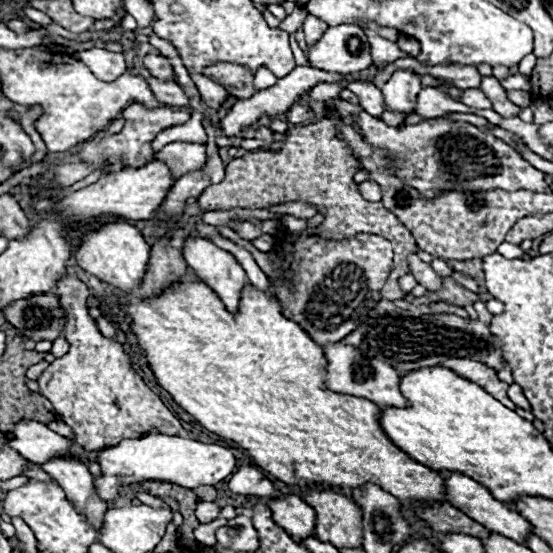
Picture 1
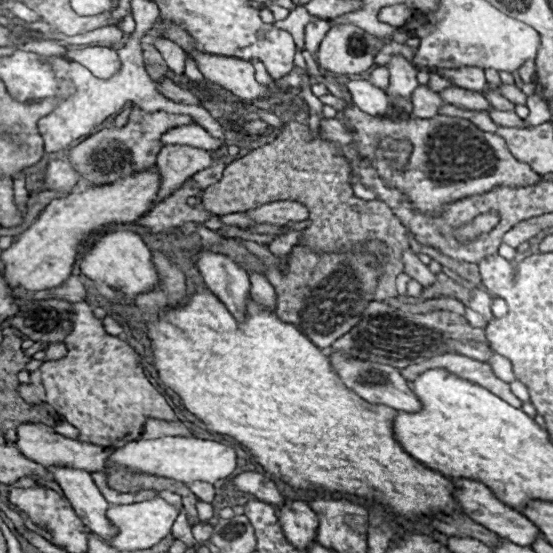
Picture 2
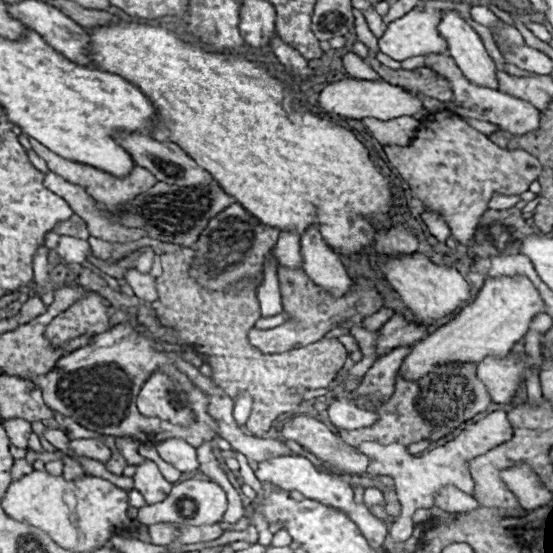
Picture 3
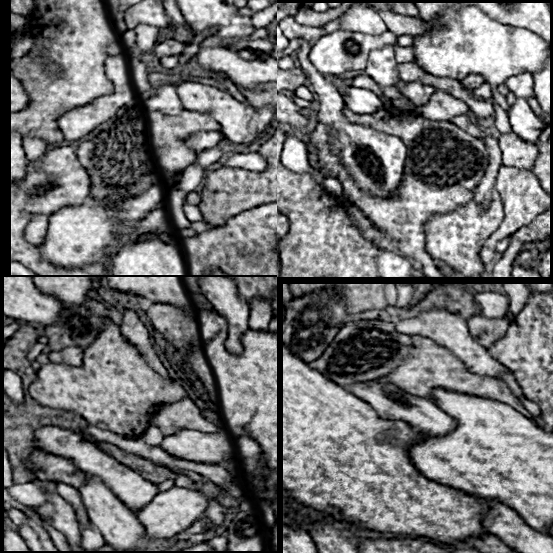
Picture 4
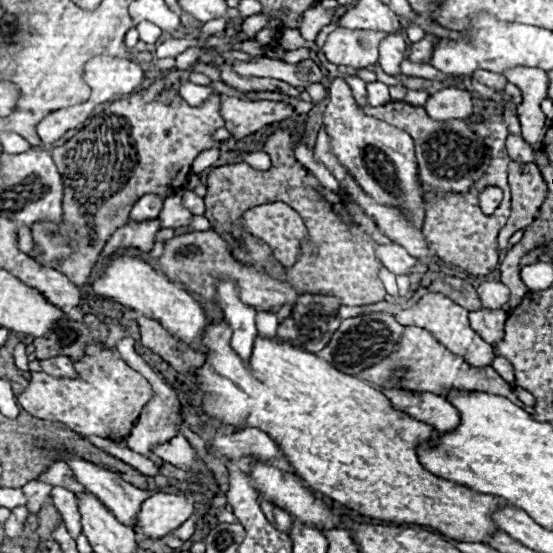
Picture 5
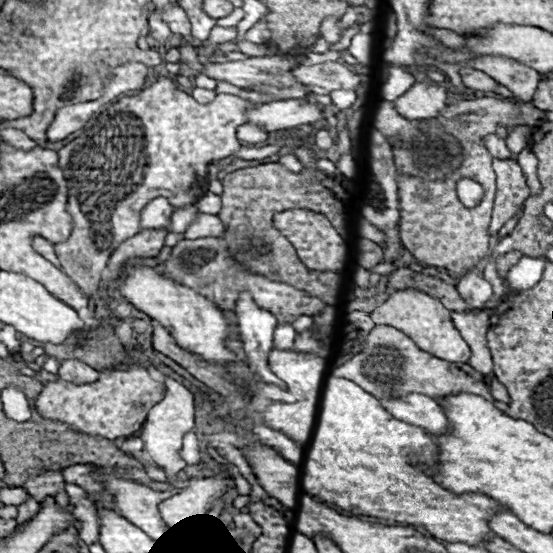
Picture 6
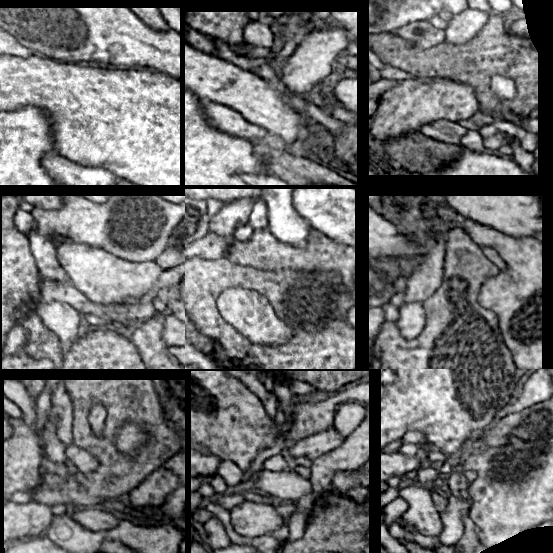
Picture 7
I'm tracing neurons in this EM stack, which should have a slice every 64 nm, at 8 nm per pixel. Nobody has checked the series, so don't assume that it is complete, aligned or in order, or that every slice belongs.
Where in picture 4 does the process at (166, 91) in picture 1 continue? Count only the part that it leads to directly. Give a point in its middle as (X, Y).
(241, 125)

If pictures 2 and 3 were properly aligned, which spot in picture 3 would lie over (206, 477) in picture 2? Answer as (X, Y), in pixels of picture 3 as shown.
(352, 78)

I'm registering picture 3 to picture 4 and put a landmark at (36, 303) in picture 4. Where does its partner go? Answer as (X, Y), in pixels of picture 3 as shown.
(532, 251)

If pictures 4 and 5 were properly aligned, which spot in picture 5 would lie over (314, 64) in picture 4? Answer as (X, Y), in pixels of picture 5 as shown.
(327, 59)

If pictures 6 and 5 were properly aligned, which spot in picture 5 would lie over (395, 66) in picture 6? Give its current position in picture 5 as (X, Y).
(422, 69)

